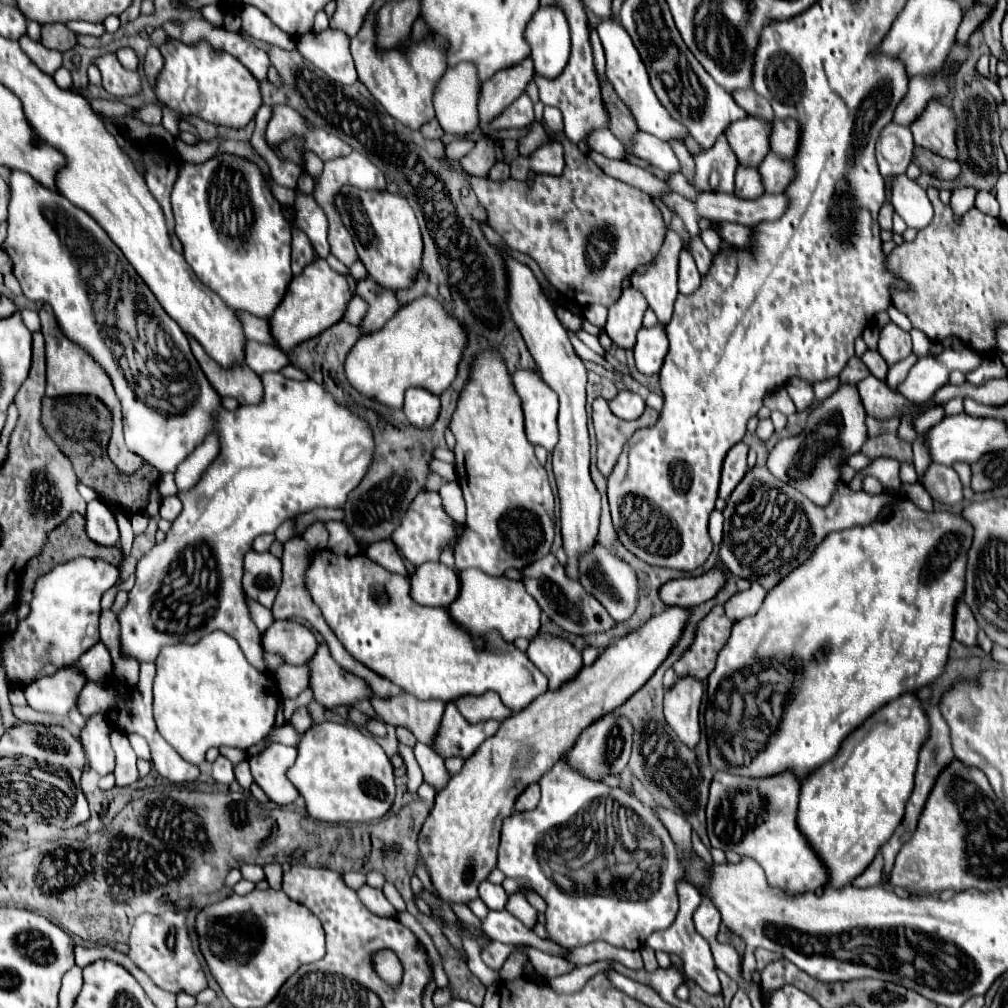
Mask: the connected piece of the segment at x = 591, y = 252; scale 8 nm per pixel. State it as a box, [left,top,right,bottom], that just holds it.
[467,119,667,307]

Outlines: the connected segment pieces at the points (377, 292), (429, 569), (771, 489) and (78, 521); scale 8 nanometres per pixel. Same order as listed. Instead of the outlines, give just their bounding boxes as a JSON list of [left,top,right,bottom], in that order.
[[355,277,399,333],[411,561,459,607],[719,467,889,591],[27,513,123,577]]

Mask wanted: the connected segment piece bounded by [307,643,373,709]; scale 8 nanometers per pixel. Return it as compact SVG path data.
M325 643L315 651L313 659L309 659L307 665L313 699L327 709L333 709L337 705L353 705L373 695L363 679L347 673L333 661Z

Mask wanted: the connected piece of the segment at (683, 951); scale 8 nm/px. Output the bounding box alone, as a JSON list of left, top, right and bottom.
[647,881,721,995]

